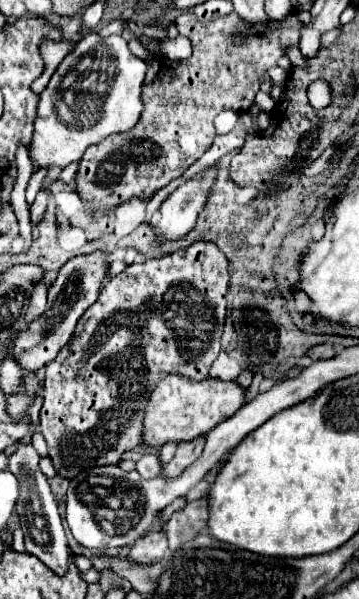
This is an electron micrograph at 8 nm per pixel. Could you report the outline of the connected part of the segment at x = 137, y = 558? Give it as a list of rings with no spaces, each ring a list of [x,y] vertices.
[[[151,531],[139,537],[135,545],[131,547],[127,559],[137,565],[153,565],[155,561],[161,561],[167,555],[167,535],[165,531]]]

